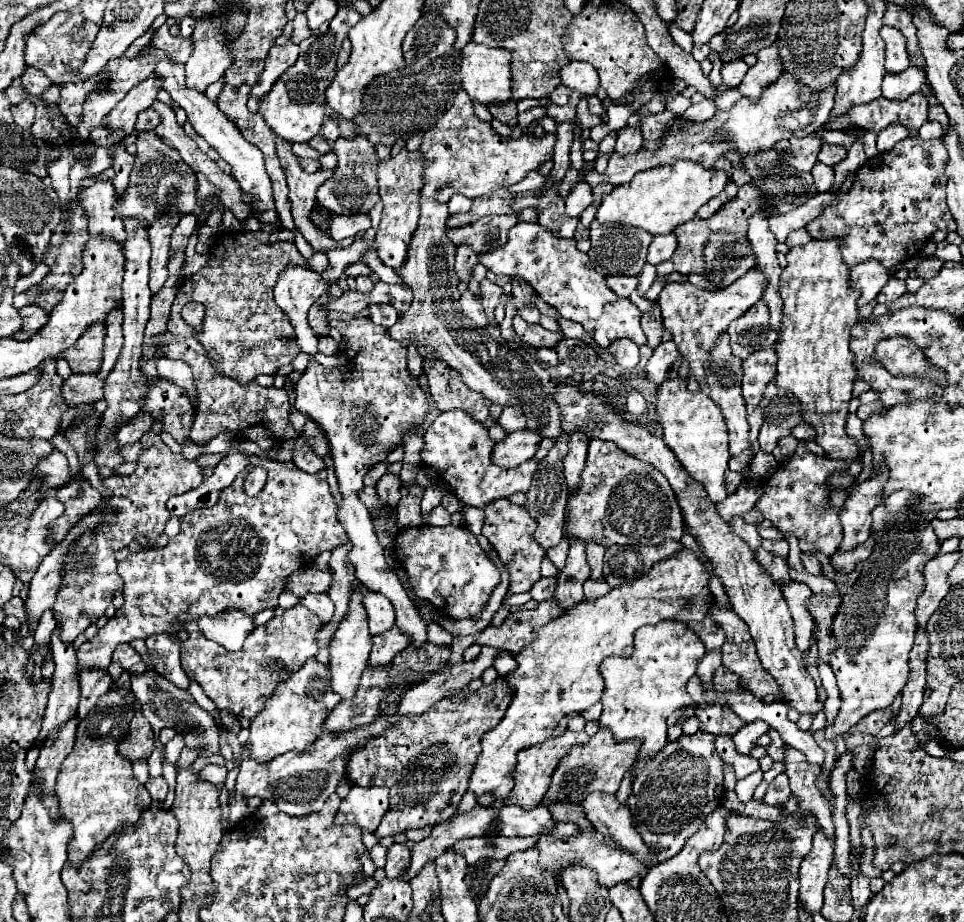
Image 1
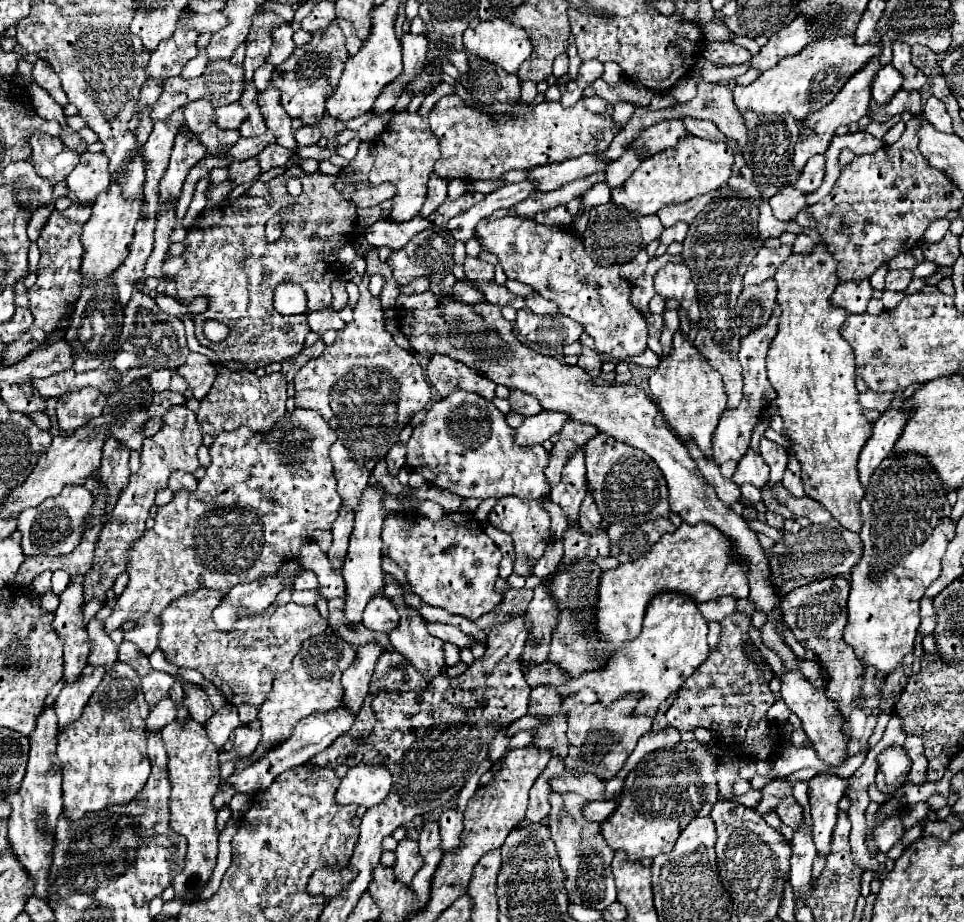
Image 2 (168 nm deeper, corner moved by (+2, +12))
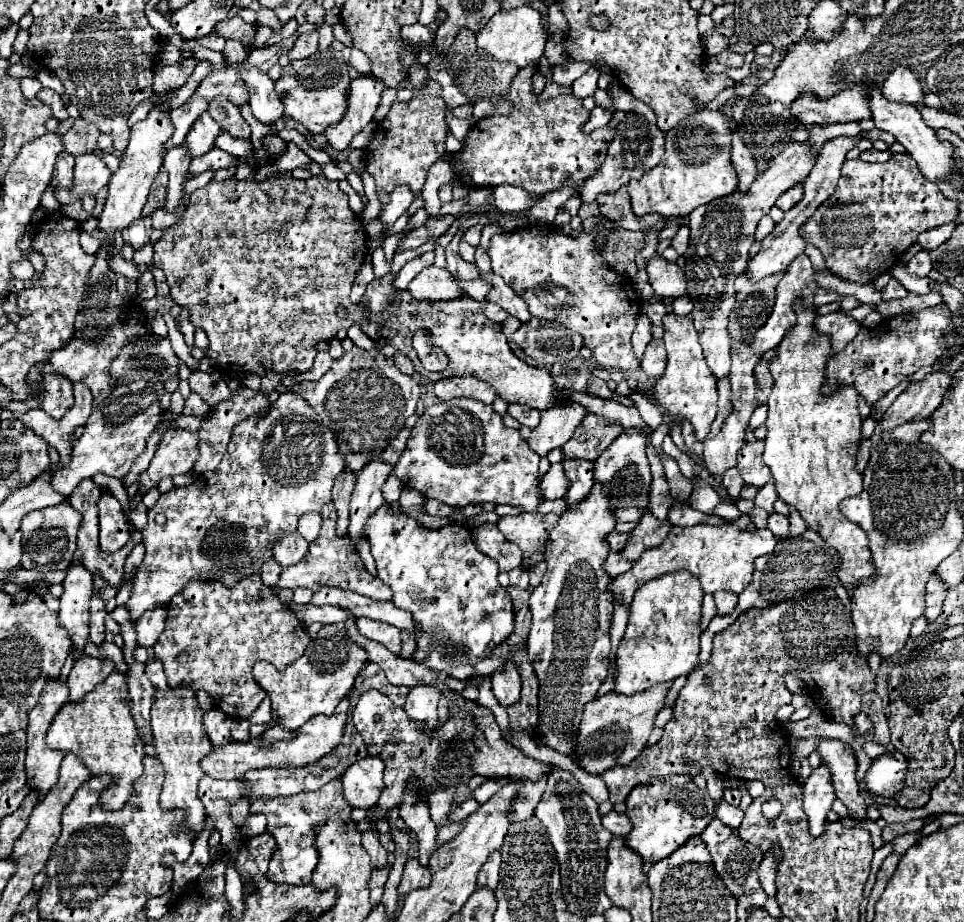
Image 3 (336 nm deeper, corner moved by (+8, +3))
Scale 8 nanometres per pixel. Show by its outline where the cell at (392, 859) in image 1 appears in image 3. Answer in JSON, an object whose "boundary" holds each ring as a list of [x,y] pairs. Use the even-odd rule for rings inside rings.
{"boundary":[[[410,857],[406,861],[404,873],[402,873],[402,881],[398,885],[398,893],[400,895],[408,895],[410,891],[418,889],[418,887],[428,887],[430,885],[430,869],[422,867],[418,863],[418,859]]]}

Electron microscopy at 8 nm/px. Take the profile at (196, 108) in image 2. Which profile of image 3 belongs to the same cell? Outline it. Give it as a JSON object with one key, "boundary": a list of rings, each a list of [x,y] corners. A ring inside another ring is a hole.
{"boundary":[[[218,97],[210,103],[207,110],[218,123],[220,129],[232,137],[246,139],[250,137],[250,127],[240,115],[240,107],[234,107],[230,101],[224,101],[224,97]]]}

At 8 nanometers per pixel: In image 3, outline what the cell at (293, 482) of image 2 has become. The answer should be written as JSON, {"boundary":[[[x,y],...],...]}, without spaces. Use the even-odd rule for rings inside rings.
{"boundary":[[[282,393],[270,405],[270,413],[264,419],[244,419],[244,423],[238,423],[220,467],[200,475],[196,483],[188,487],[162,495],[158,505],[148,511],[148,525],[142,531],[146,557],[132,579],[132,591],[126,603],[130,619],[134,621],[146,611],[168,605],[168,601],[194,579],[220,581],[226,587],[234,587],[240,579],[258,573],[260,567],[274,557],[274,543],[288,533],[296,533],[298,519],[304,513],[320,511],[332,501],[330,489],[344,471],[344,465],[332,431],[324,427],[308,403],[294,393]],[[158,513],[166,517],[164,525],[156,523]]]}

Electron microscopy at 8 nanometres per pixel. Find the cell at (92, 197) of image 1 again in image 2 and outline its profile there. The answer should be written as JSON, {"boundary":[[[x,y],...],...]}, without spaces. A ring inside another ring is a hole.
{"boundary":[[[84,152],[80,164],[68,174],[68,186],[74,190],[76,198],[94,202],[94,198],[110,186],[110,172],[108,172],[108,158],[104,152],[92,154]]]}

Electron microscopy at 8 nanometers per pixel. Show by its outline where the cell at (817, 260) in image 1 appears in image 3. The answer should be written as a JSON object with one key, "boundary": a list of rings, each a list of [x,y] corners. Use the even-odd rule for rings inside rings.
{"boundary":[[[796,301],[794,311],[798,317],[796,325],[784,335],[784,339],[776,347],[776,357],[768,361],[774,385],[772,385],[772,393],[768,399],[768,419],[766,419],[768,435],[764,439],[766,449],[764,449],[762,459],[772,471],[778,497],[784,503],[794,505],[800,511],[800,515],[804,517],[808,529],[814,529],[816,533],[820,533],[826,539],[826,543],[840,553],[840,557],[842,557],[842,565],[838,571],[840,581],[856,585],[858,581],[874,575],[874,571],[872,571],[874,567],[870,563],[868,537],[858,527],[858,523],[846,519],[840,513],[838,505],[842,499],[858,495],[862,491],[862,475],[856,471],[856,453],[858,453],[860,441],[862,441],[862,419],[860,419],[858,405],[856,405],[858,393],[854,387],[840,385],[834,391],[830,391],[828,395],[822,395],[822,387],[826,383],[826,363],[828,363],[830,351],[832,351],[830,339],[828,339],[828,335],[816,331],[816,327],[814,327],[816,309],[814,307],[806,307],[806,305],[802,305],[802,301]]]}

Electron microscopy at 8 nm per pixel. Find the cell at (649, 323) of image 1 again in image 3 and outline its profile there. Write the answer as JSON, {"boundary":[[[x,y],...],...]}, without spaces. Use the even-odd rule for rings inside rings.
{"boundary":[[[652,339],[644,351],[640,367],[646,371],[648,377],[660,377],[666,367],[666,349],[662,339]]]}

